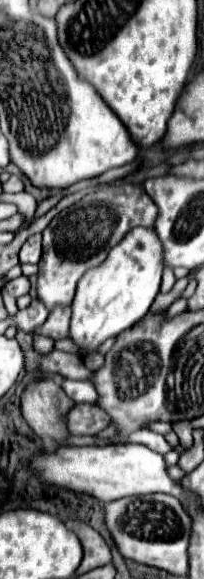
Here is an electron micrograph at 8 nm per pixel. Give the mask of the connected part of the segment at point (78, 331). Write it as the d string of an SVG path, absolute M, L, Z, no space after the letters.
M135 227L131 229L107 255L107 259L99 265L89 269L79 285L77 285L77 295L73 299L73 317L71 317L71 333L69 337L81 345L83 355L93 353L105 339L115 337L117 333L133 327L143 315L149 311L151 303L155 301L161 285L161 273L163 273L163 245L159 243L159 235L155 229L149 227Z

